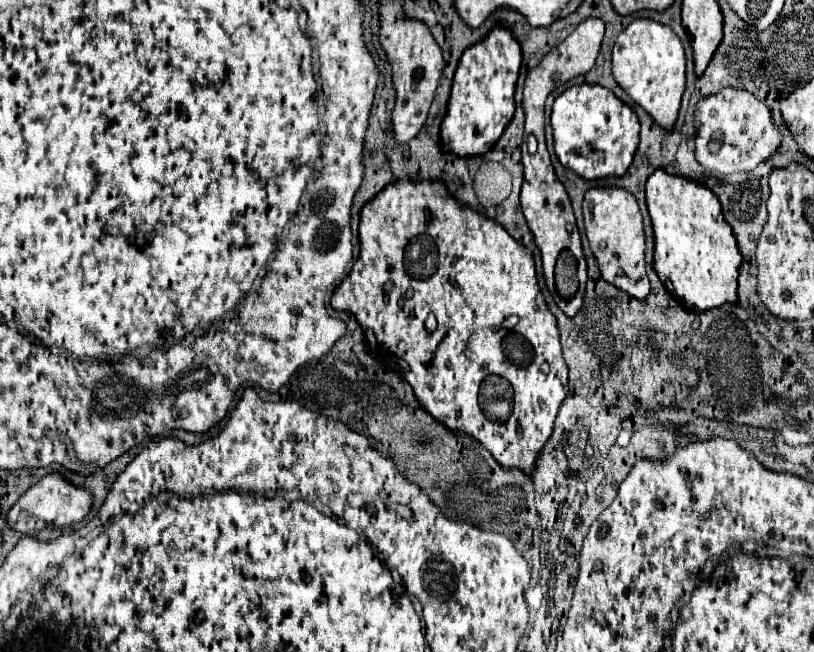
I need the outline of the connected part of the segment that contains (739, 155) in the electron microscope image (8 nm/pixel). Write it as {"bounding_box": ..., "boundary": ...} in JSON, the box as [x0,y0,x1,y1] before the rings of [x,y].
{"bounding_box":[696,88,782,174],"boundary":[[[722,88],[720,92],[702,98],[696,106],[696,160],[706,170],[714,170],[720,174],[746,172],[750,168],[756,168],[762,160],[770,158],[778,150],[780,142],[782,142],[782,134],[772,120],[770,108],[748,90]]]}

